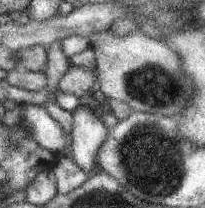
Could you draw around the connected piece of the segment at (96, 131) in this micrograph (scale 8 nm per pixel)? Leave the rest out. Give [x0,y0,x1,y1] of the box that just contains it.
[71,100,105,176]

